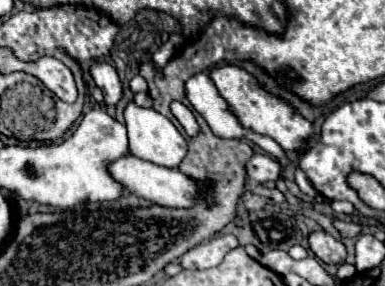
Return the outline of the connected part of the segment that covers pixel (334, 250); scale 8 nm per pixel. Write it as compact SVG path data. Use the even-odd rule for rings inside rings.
M316 231L310 235L310 249L318 259L322 259L328 265L340 265L346 261L344 245L326 231Z

